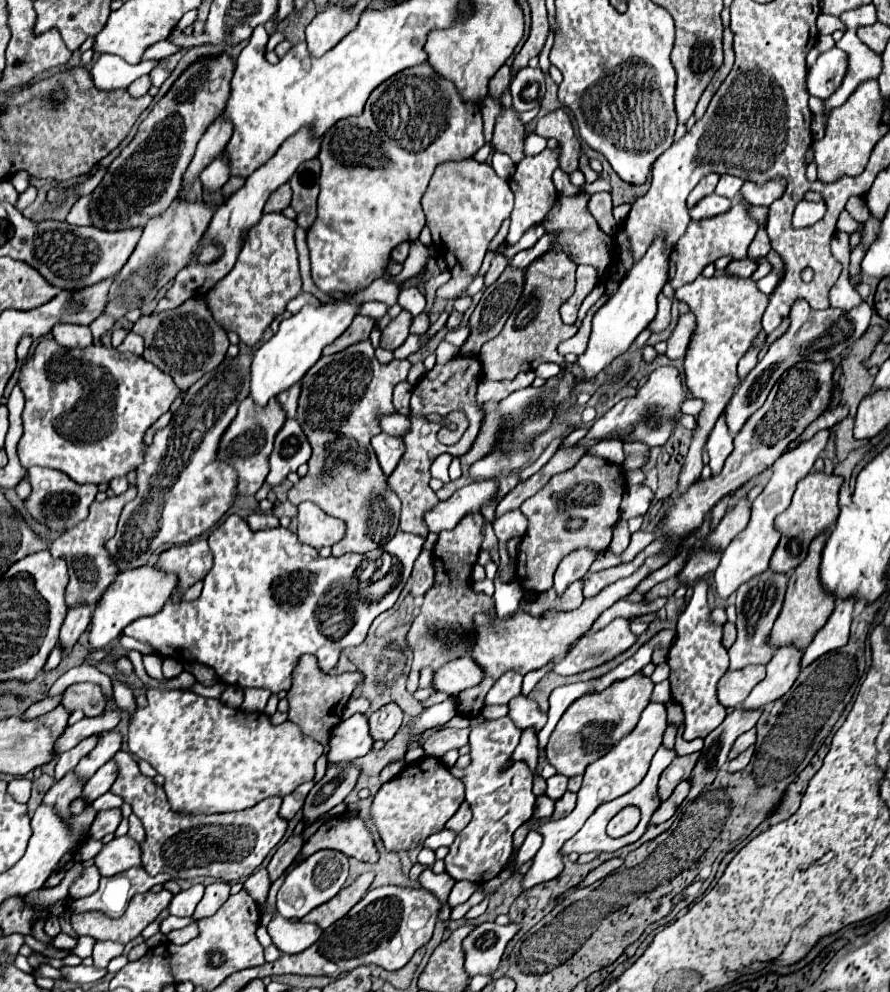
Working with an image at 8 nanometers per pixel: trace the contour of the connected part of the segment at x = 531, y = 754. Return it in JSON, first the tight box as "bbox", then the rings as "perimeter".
{"bbox":[508,729,538,772],"perimeter":[[[528,729],[528,731],[522,733],[520,743],[518,743],[518,747],[514,749],[508,765],[512,765],[514,761],[524,761],[524,763],[528,763],[528,767],[534,772],[538,765],[538,739],[536,739],[536,735],[534,735],[534,729]]]}

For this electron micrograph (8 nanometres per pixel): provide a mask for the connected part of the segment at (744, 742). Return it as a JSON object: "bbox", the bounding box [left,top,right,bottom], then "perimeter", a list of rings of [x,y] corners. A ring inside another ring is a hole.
{"bbox":[728,729,756,759],"perimeter":[[[750,729],[750,731],[746,731],[746,733],[742,733],[736,741],[734,741],[734,745],[732,745],[732,751],[730,751],[730,755],[728,755],[728,759],[734,759],[734,757],[738,757],[746,747],[750,747],[752,743],[756,743],[756,729]]]}

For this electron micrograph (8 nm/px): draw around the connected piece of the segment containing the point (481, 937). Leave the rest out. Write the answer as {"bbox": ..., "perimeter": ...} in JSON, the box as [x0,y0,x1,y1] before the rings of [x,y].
{"bbox":[464,923,520,975],"perimeter":[[[482,923],[464,939],[464,953],[466,953],[466,973],[474,975],[488,975],[496,971],[502,953],[508,941],[518,933],[520,925],[498,925],[498,923]]]}

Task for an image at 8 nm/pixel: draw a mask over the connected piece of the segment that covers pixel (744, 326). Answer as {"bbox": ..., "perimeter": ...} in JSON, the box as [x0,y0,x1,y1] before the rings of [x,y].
{"bbox":[674,275,768,493],"perimeter":[[[698,275],[696,281],[674,289],[674,299],[684,301],[690,307],[690,311],[696,315],[696,329],[692,333],[688,351],[684,355],[684,385],[692,399],[704,401],[704,407],[696,417],[696,429],[692,433],[688,457],[680,473],[678,491],[684,493],[692,483],[696,483],[696,479],[700,479],[700,471],[704,467],[702,451],[704,451],[706,439],[716,419],[728,405],[730,397],[738,389],[740,377],[736,373],[736,365],[740,357],[750,349],[756,335],[762,331],[760,319],[764,315],[768,295],[764,295],[752,279],[730,277],[730,275],[706,279],[704,275]]]}

